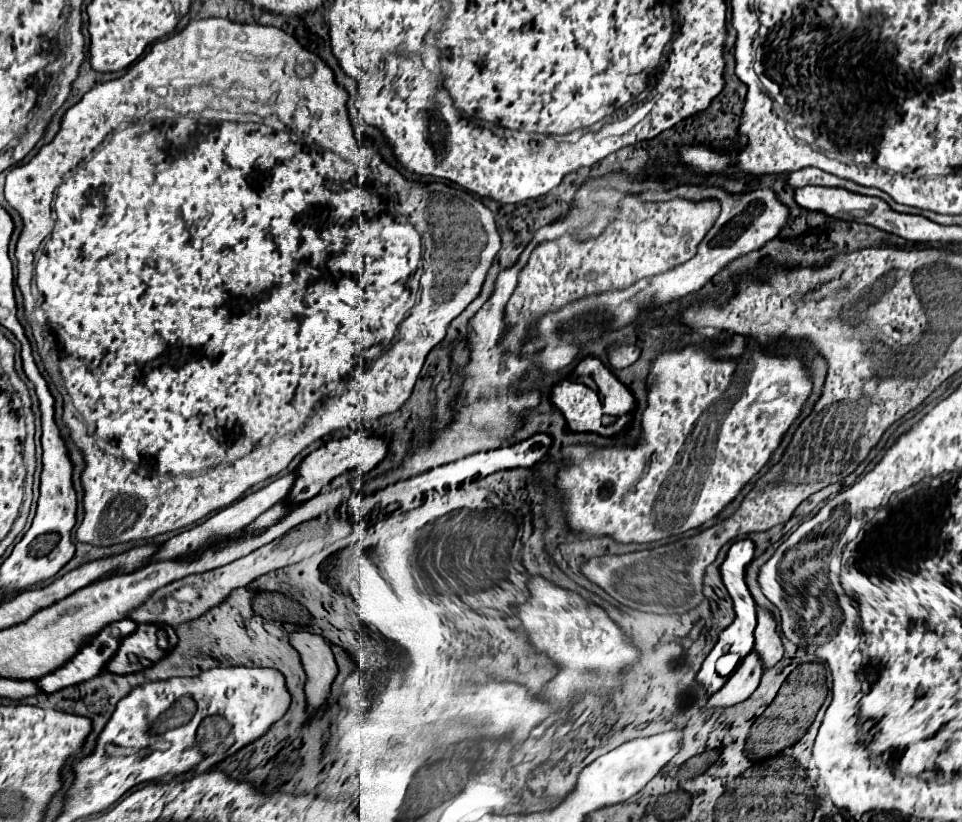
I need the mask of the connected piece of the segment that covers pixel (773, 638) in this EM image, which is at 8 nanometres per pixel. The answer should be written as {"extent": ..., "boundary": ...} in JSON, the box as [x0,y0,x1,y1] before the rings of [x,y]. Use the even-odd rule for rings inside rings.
{"extent":[754,606,784,668],"boundary":[[[756,606],[756,616],[758,616],[758,626],[756,626],[756,646],[754,648],[758,650],[758,654],[762,654],[764,666],[770,668],[784,654],[782,640],[776,630],[776,620],[768,610]]]}

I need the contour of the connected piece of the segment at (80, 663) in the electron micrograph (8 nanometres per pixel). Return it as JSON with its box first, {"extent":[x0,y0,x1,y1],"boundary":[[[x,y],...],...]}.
{"extent":[36,618,136,694],"boundary":[[[124,618],[124,620],[120,620],[120,622],[114,622],[114,624],[106,626],[106,628],[102,628],[102,630],[96,634],[96,638],[94,638],[88,646],[80,648],[64,666],[60,666],[58,670],[54,670],[54,672],[50,672],[50,674],[38,678],[38,682],[36,682],[38,688],[40,688],[44,694],[52,694],[52,692],[58,692],[58,690],[62,690],[62,688],[68,688],[68,686],[74,686],[74,684],[82,684],[82,682],[94,678],[94,676],[98,676],[98,674],[102,672],[102,668],[106,666],[106,662],[110,662],[110,658],[112,658],[114,652],[118,650],[122,638],[130,636],[134,630],[136,630],[136,622],[132,622],[132,620],[128,620],[128,618]]]}

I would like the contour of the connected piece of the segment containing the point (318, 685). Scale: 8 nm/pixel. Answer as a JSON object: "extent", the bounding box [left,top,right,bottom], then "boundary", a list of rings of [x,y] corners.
{"extent":[290,630,338,712],"boundary":[[[306,630],[290,634],[290,644],[300,652],[302,666],[308,676],[308,682],[304,686],[308,708],[310,712],[316,712],[330,696],[330,684],[338,672],[334,652],[322,636],[310,634]]]}

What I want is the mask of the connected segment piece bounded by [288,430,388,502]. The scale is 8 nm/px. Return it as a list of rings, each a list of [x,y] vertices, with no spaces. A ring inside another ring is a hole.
[[[364,430],[354,432],[354,434],[346,436],[346,438],[330,440],[322,448],[314,450],[312,454],[308,454],[302,460],[302,464],[296,468],[298,478],[294,482],[292,492],[288,494],[288,500],[290,502],[306,502],[306,500],[314,498],[316,494],[320,494],[320,490],[324,486],[328,486],[336,476],[340,476],[344,472],[350,472],[350,470],[356,470],[356,468],[364,468],[364,470],[370,472],[372,468],[376,468],[384,460],[386,454],[388,454],[388,440],[386,438],[378,438],[378,436],[370,436]]]

